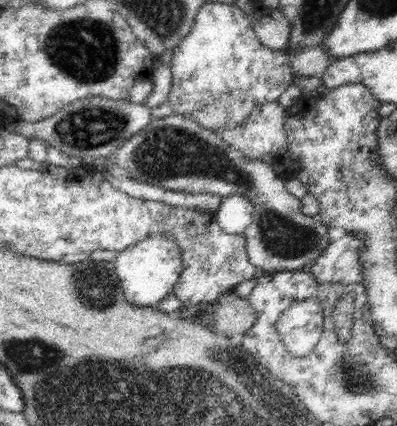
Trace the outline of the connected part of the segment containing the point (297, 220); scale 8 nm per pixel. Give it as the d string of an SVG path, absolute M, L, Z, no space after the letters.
M174 114L159 119L153 119L148 123L142 130L139 130L134 136L131 136L129 139L124 141L124 144L121 144L115 153L112 153L110 156L103 158L103 161L100 161L102 166L118 166L118 168L123 169L123 172L127 171L127 175L130 178L137 178L140 182L149 182L154 184L154 186L160 186L164 190L175 190L176 192L187 192L188 194L215 194L221 199L226 198L226 196L232 196L234 194L242 194L248 197L252 203L254 203L254 218L252 224L248 226L245 230L246 237L246 250L248 255L248 260L250 264L254 266L259 274L265 273L274 273L274 272L283 272L283 271L301 271L305 270L307 267L312 264L320 255L321 252L324 252L324 249L330 244L330 239L326 235L328 232L328 225L320 221L318 216L306 216L301 213L301 200L294 197L291 193L286 190L286 179L275 174L274 169L271 165L264 163L264 161L250 159L250 157L244 156L236 148L226 144L218 134L214 133L209 128L204 128L200 126L191 116L182 116L181 114Z

